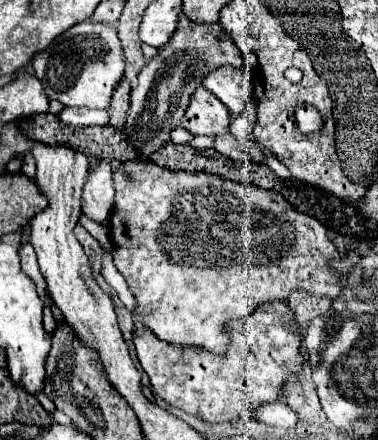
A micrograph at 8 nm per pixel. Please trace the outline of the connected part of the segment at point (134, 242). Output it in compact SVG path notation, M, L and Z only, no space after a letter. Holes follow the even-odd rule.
M125 163L123 169L117 169L113 173L113 181L115 181L115 209L111 213L111 239L113 239L113 261L115 267L119 269L119 273L125 277L129 289L135 295L137 301L137 313L141 313L141 319L145 321L145 327L149 327L161 341L171 343L171 345L181 345L181 347L195 347L195 349L203 349L203 351L211 351L217 355L225 355L227 347L231 343L231 337L227 335L229 329L229 321L231 319L241 319L247 317L249 313L253 313L261 303L271 303L271 301L289 301L289 295L293 291L305 291L309 295L315 297L329 297L331 301L335 301L341 291L341 277L337 271L329 269L331 261L337 261L339 251L333 245L333 241L327 235L327 229L321 221L317 221L315 217L307 215L307 213L299 213L293 209L293 205L277 191L273 189L263 189L257 185L247 185L247 183L237 183L231 179L223 179L219 175L207 173L207 171L197 171L197 173L187 173L187 171L171 171L171 169L163 169L155 163ZM123 171L129 171L133 175L133 181L129 183L123 177Z

